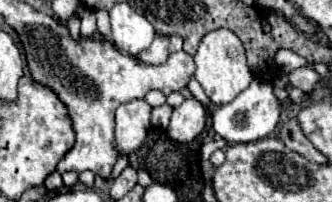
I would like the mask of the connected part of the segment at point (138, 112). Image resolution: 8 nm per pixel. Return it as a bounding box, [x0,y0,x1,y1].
[116,100,152,154]

